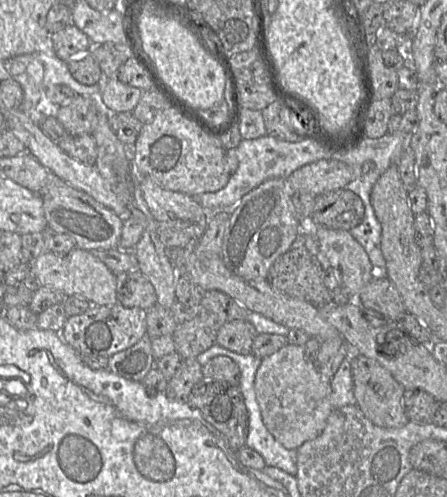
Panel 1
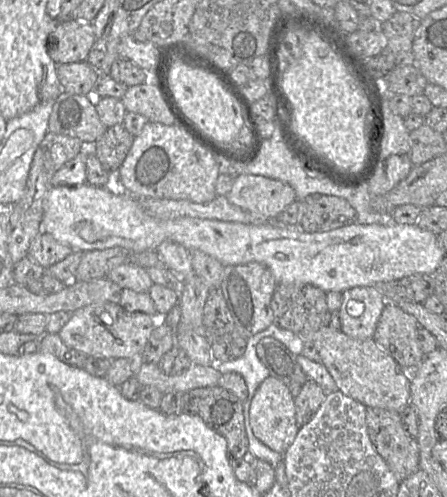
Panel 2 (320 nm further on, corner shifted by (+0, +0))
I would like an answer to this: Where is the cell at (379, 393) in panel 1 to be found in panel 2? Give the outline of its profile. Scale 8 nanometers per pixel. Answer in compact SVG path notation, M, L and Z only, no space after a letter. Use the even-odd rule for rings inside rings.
M366 407L366 425L371 443L399 481L419 469L419 447L404 428L400 414Z

